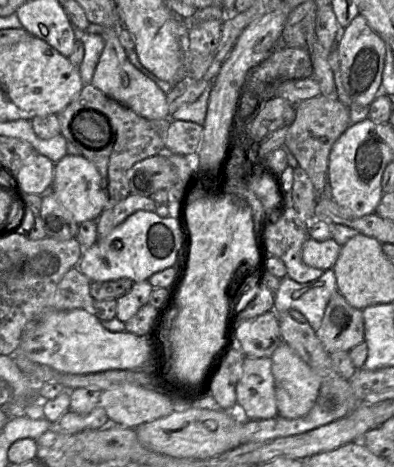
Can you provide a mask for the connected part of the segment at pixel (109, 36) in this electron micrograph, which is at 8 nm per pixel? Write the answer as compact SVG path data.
M106 27L102 38L104 50L100 56L92 77L92 85L106 96L130 108L136 114L147 119L170 118L167 95L149 77L144 75L129 61L125 49L118 38L117 27Z

